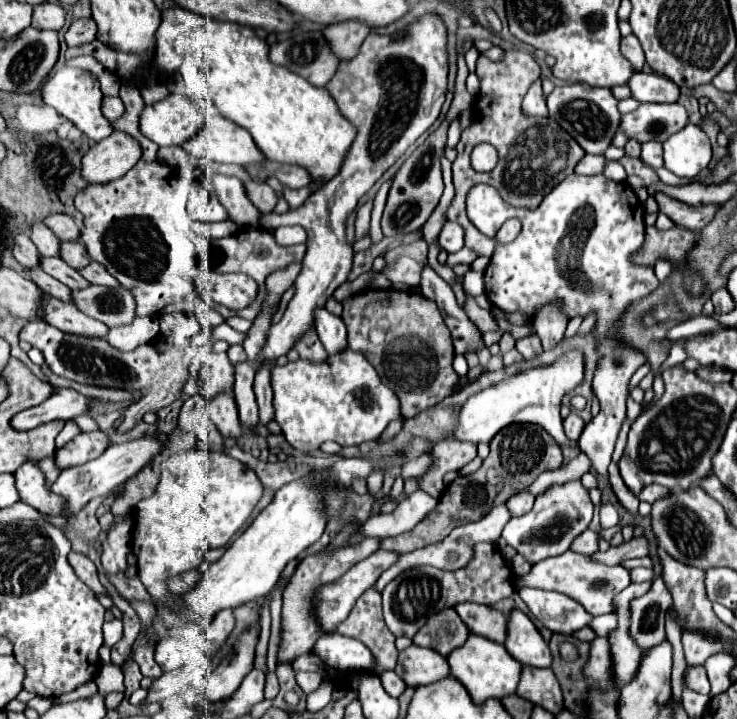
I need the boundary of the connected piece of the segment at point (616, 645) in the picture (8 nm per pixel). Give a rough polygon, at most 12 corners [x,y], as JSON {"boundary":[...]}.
{"boundary":[[632,582],[618,594],[618,628],[610,634],[618,684],[638,670],[640,650],[628,634],[630,600],[652,582]]}

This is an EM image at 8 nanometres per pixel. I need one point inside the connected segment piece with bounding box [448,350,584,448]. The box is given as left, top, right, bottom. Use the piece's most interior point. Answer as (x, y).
(534, 395)

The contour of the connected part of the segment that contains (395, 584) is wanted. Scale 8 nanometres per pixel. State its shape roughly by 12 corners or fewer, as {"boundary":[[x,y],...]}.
{"boundary":[[496,544],[462,570],[418,566],[382,592],[384,622],[414,638],[432,612],[490,606],[514,574]]}

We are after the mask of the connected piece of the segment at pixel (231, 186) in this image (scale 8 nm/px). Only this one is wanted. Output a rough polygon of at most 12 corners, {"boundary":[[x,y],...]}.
{"boundary":[[214,176],[220,204],[240,228],[258,226],[242,180]]}

